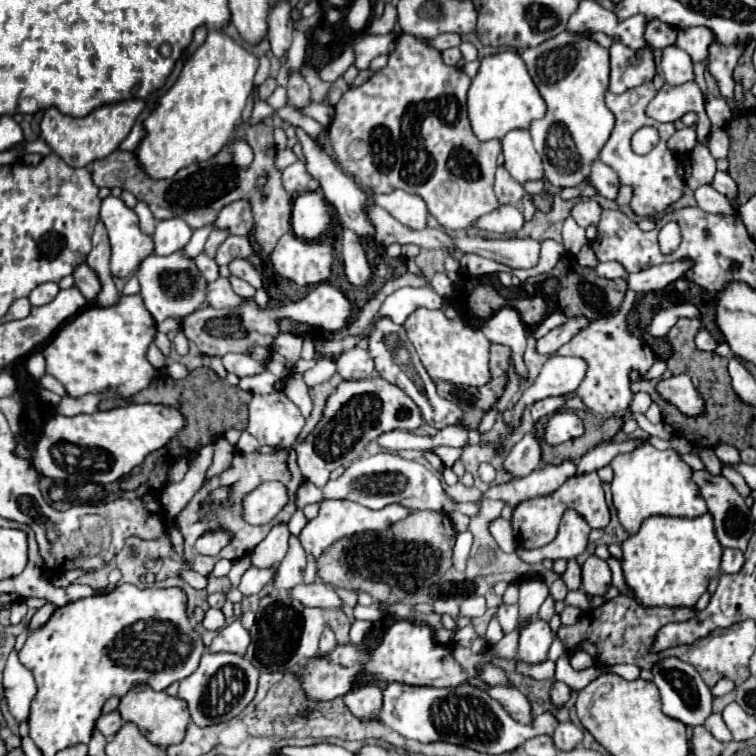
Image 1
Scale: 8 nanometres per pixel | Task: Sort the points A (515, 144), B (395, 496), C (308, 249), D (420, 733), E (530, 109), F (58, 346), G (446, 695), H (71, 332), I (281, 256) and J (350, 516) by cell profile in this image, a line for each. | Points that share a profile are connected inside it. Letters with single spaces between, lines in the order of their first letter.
A
B
C I
D G
E
F H
J

